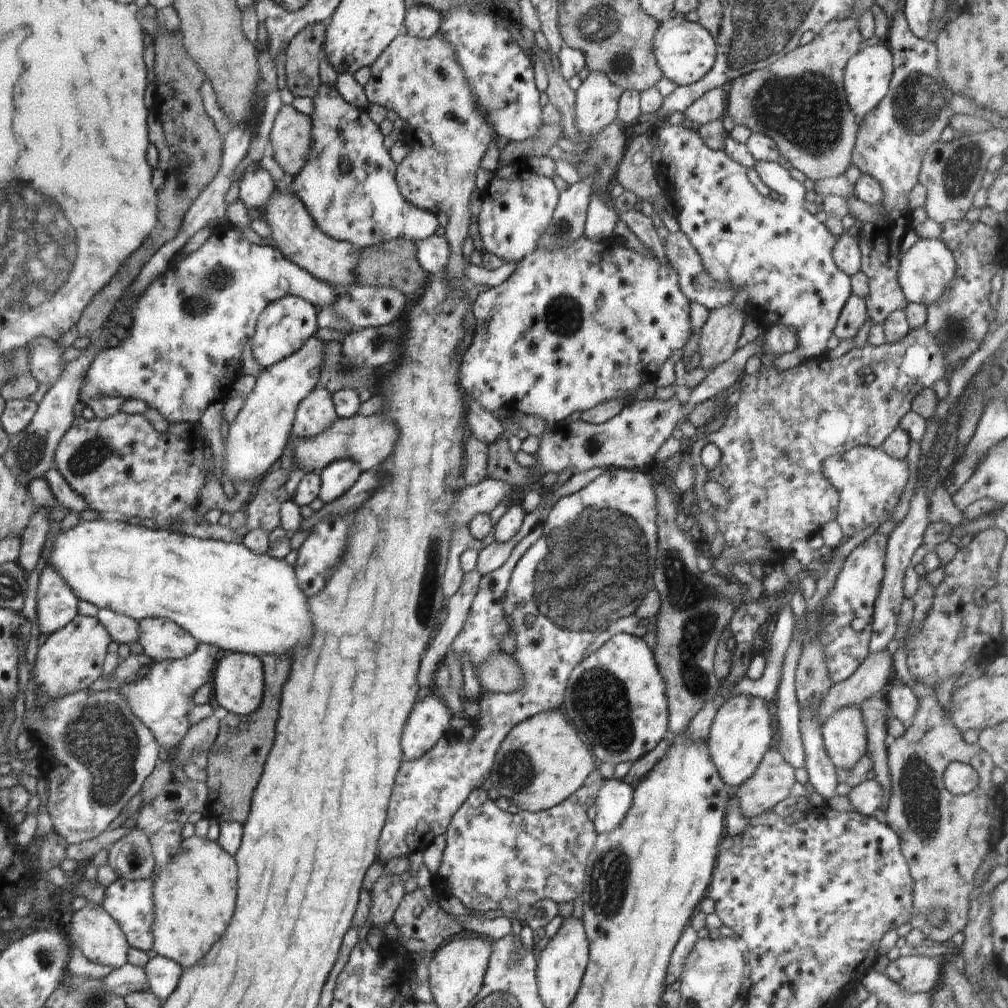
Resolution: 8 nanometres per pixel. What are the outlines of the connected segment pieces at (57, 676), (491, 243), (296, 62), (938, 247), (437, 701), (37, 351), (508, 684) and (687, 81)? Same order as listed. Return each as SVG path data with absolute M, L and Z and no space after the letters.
M77 615L66 627L48 635L37 652L34 680L38 685L38 697L64 696L76 691L92 688L96 680L104 677L106 654L114 644L113 636L101 620L91 616Z
M515 161L494 172L487 194L482 196L481 212L476 220L487 252L507 262L520 262L526 252L537 248L537 240L551 223L559 192L550 177L537 175Z
M312 23L305 26L285 48L286 86L292 96L313 98L321 85L319 75L320 59L324 56L326 26Z
M920 237L901 255L897 281L908 303L932 304L947 287L955 273L955 260L950 249L938 238Z
M436 691L417 702L406 717L401 736L403 758L417 759L450 730L451 712Z
M40 335L33 338L29 347L26 361L22 364L38 384L53 386L67 368L68 361L62 357L66 348L62 348L57 342L59 338Z
M505 651L492 653L474 671L482 690L491 693L511 693L523 687L521 668Z
M682 15L659 23L653 38L653 51L663 76L674 84L691 85L700 80L715 63L717 44L712 35L700 24L684 20Z

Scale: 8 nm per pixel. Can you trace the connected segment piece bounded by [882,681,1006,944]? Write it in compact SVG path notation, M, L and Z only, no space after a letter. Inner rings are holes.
M915 681L911 683L911 689L919 705L905 733L897 739L889 739L887 745L891 797L882 819L898 835L901 851L913 880L913 901L908 922L912 924L912 928L918 928L924 933L927 943L943 944L957 932L963 932L971 900L969 894L975 886L976 869L1004 835L1004 790L992 780L991 772L995 766L991 756L982 750L977 742L969 744L964 741L962 733L946 719L946 712L937 701L934 688ZM952 761L972 765L978 773L978 786L971 793L955 795L945 787L943 774ZM934 909L942 909L945 912L942 924L939 924L938 928L928 920L929 912Z

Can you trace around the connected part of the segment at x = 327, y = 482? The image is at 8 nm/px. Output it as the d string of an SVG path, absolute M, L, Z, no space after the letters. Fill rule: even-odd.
M340 459L330 463L321 472L320 492L317 496L324 503L339 499L348 492L362 474L354 461Z

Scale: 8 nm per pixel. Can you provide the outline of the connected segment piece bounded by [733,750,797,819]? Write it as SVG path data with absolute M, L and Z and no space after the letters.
M777 750L766 751L754 774L733 790L733 795L738 799L742 814L750 819L760 816L766 811L772 811L780 800L790 796L792 785L797 781L794 777L794 769Z

